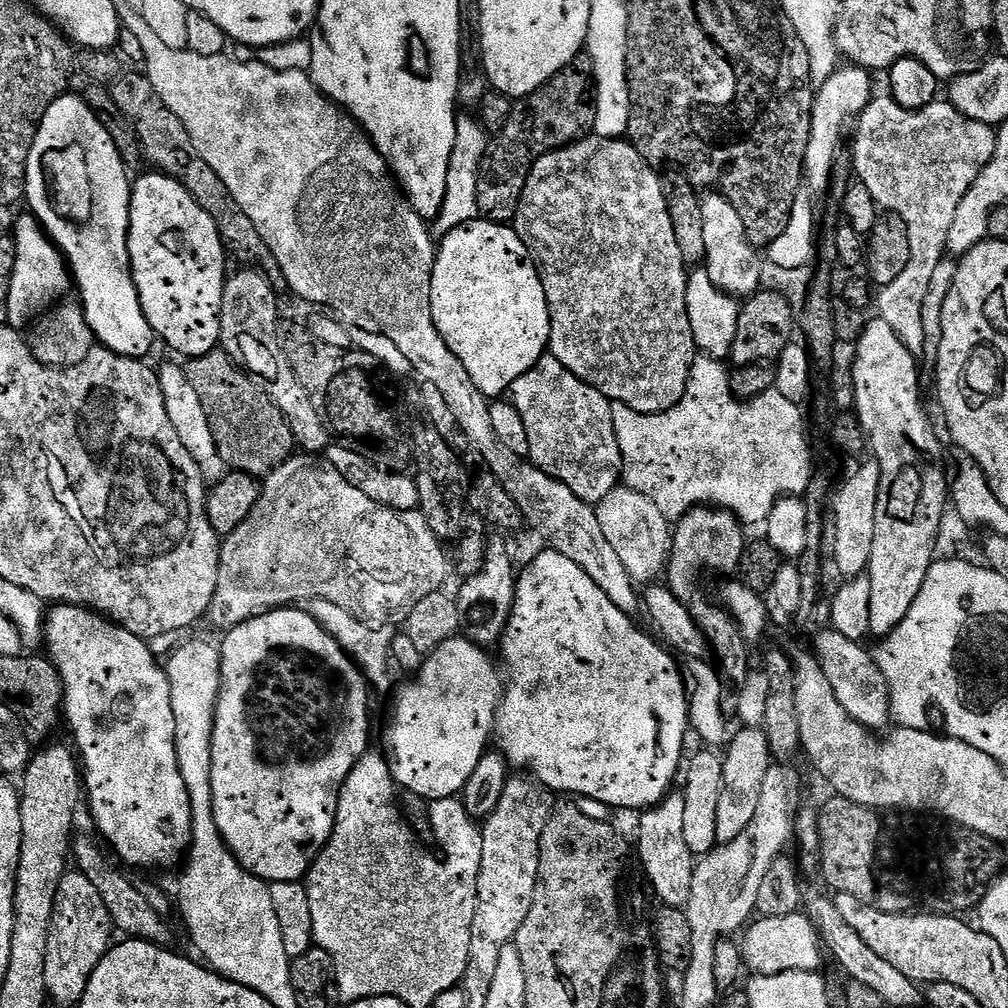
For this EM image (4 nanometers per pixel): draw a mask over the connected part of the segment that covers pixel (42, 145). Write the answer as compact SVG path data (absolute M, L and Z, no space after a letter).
M65 94L59 96L50 106L50 110L46 110L46 114L40 123L38 134L34 138L34 146L30 146L30 158L26 166L26 186L24 187L26 204L32 207L29 208L31 215L39 220L41 228L48 233L52 243L64 253L70 265L71 275L74 277L75 287L76 284L80 287L79 303L83 307L84 313L92 327L92 333L95 334L97 341L99 341L103 347L109 348L112 352L117 352L123 356L144 358L147 357L147 352L152 348L154 333L150 322L146 318L146 314L142 310L142 302L140 301L140 295L138 294L136 283L132 277L132 263L130 262L130 254L128 253L128 223L130 222L130 202L132 201L133 185L133 181L131 179L128 180L129 165L126 163L124 157L120 155L120 146L116 143L116 139L112 137L109 125L97 115L95 109L90 107L87 99L85 99L83 95L72 95L73 94Z

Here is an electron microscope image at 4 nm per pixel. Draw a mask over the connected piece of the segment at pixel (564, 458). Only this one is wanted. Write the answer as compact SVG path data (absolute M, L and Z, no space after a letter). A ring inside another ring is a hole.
M550 354L541 356L535 366L522 374L522 378L515 380L510 389L510 403L526 422L526 438L530 438L528 456L531 463L555 480L570 486L570 490L574 490L578 498L595 506L621 483L624 459L620 453L618 438L614 434L613 401L606 399L594 386L582 382L582 378L570 374L570 370L566 370L566 366L558 362L558 358Z

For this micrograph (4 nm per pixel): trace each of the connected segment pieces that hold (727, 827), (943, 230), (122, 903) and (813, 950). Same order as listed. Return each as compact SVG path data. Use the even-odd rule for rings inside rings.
M744 726L733 735L723 753L724 773L722 774L722 798L718 798L718 834L717 845L729 844L750 826L754 813L758 810L758 801L762 799L762 786L766 783L766 774L772 769L774 757L768 741L768 734L760 726Z
M877 95L866 106L866 110L860 114L860 119L854 125L854 136L856 138L852 144L854 150L850 155L850 162L854 167L854 176L859 183L864 184L870 194L873 195L874 202L879 205L884 212L897 212L906 222L908 227L908 237L910 238L910 262L906 266L906 270L902 270L902 274L898 274L898 278L894 282L883 285L878 292L878 308L880 304L879 319L890 322L890 326L894 330L894 334L898 334L900 341L909 348L914 354L923 353L924 350L924 319L922 318L922 306L926 302L926 294L930 290L930 282L934 275L934 270L938 266L938 262L946 259L948 252L948 235L950 234L950 226L954 223L954 214L958 214L958 202L962 202L962 198L966 194L966 190L970 190L970 186L974 186L974 182L978 178L978 174L990 161L994 158L994 150L996 149L996 133L997 129L990 124L983 124L977 120L962 115L951 102L937 102L928 104L925 108L903 108L897 100L893 100L891 95Z
M77 835L72 841L71 859L75 867L86 878L90 878L91 884L97 888L98 894L102 894L102 902L106 902L106 910L110 914L113 925L120 928L125 933L125 937L134 940L150 940L153 942L163 941L163 936L167 934L168 928L165 917L160 916L157 911L147 902L147 897L137 891L135 879L128 877L127 871L119 872L110 861L104 860L105 849L95 844L88 836ZM104 851L104 852L103 852Z
M800 912L785 916L760 916L747 925L743 936L742 951L749 973L773 976L783 972L815 972L821 967L821 936L815 925Z

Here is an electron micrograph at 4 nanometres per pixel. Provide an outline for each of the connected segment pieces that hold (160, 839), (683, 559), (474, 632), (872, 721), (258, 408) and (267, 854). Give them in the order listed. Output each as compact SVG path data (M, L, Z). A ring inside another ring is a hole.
M58 604L47 613L46 652L60 671L60 679L64 682L63 711L66 713L66 724L68 720L73 734L76 735L77 745L75 744L75 747L82 761L82 788L86 793L86 808L88 804L97 830L108 839L107 847L109 849L112 847L129 864L127 865L129 869L172 868L176 863L179 865L185 859L192 842L192 803L188 787L182 778L182 770L176 753L176 715L172 705L172 684L168 680L165 665L152 652L147 639L138 637L130 630L120 627L119 623L113 622L109 617L93 612L90 608L82 608L78 604Z
M697 506L684 515L681 520L675 521L672 534L672 551L668 554L668 567L666 569L666 586L690 610L690 614L696 619L696 624L700 628L700 633L708 639L709 649L716 652L722 659L728 660L731 656L740 656L747 648L750 648L749 641L744 639L742 630L736 619L728 613L719 599L716 600L703 588L700 583L704 580L704 572L732 572L735 573L740 566L740 559L744 553L746 543L745 525L741 524L738 517L733 512L719 506Z
M494 534L488 536L488 549L486 558L482 562L482 570L471 573L468 581L460 588L458 601L463 615L463 623L468 626L467 639L481 646L499 645L504 638L504 631L508 625L508 619L512 613L512 607L516 601L516 581L518 568L512 565L512 552L508 544L503 540L503 535Z
M831 626L825 628L825 632L820 632L816 636L814 655L819 660L826 678L830 678L830 686L834 686L838 702L842 702L842 706L846 706L846 712L862 726L873 730L887 729L892 714L892 703L888 683L882 674L877 657L873 653L871 656L863 648L865 645L861 641L846 638L846 634L837 632Z
M217 350L191 357L186 364L190 386L194 386L198 398L202 398L202 406L225 463L235 471L264 478L292 459L298 445L286 414L282 414L278 402L274 402L268 393L267 384L229 356L223 350Z
M281 606L272 609L271 612L263 612L261 616L250 618L246 622L237 624L234 628L227 629L224 644L219 645L220 649L220 701L216 703L216 721L212 727L212 813L216 819L218 830L222 834L224 841L228 843L228 848L236 856L237 862L244 868L245 872L254 874L259 880L267 882L269 885L277 884L278 882L300 882L308 875L309 868L316 861L316 856L324 847L330 838L330 834L334 830L334 822L336 821L336 811L338 810L338 798L342 786L346 782L346 778L350 774L350 770L354 770L354 766L365 752L369 751L368 731L372 728L372 720L368 717L368 688L370 689L370 680L364 672L361 671L359 664L349 655L349 653L340 645L334 637L332 637L322 625L316 621L307 610L301 610L296 606Z

